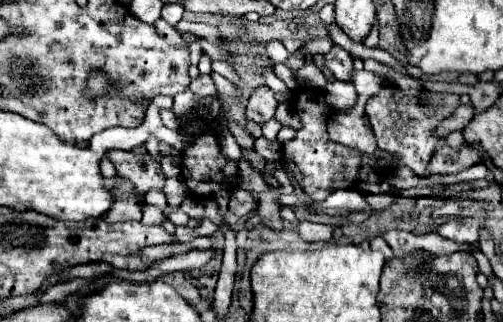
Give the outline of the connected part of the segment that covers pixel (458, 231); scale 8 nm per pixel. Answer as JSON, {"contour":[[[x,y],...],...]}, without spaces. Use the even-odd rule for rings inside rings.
{"contour":[[[483,212],[475,218],[453,218],[441,224],[435,232],[447,240],[459,242],[459,244],[471,244],[479,240],[479,230],[483,228]]]}

